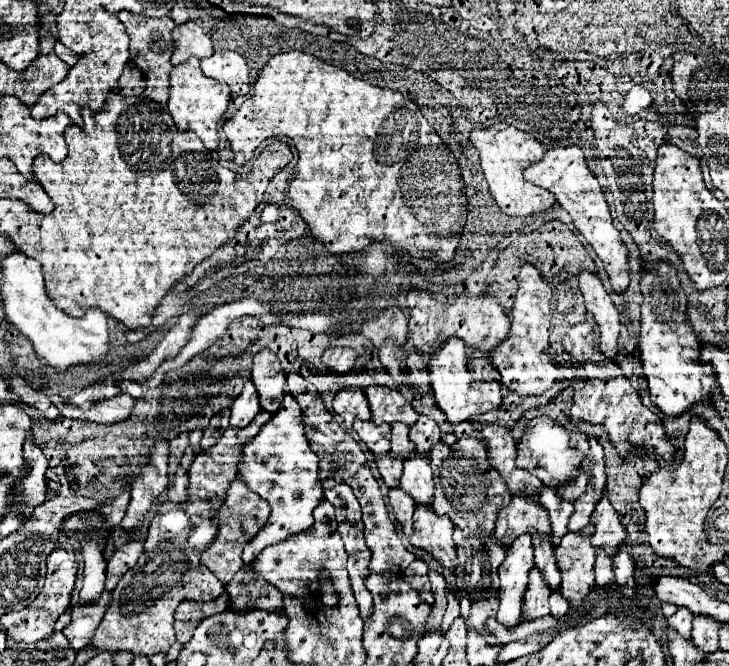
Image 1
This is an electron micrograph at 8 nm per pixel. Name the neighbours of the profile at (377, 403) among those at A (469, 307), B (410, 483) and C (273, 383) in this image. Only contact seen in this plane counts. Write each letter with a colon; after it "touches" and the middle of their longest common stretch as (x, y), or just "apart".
A: apart
B: apart
C: apart

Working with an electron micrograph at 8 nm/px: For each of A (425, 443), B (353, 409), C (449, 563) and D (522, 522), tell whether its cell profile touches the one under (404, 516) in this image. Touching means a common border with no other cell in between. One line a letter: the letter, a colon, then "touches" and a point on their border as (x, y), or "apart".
A: apart
B: apart
C: touches (412, 521)
D: apart

